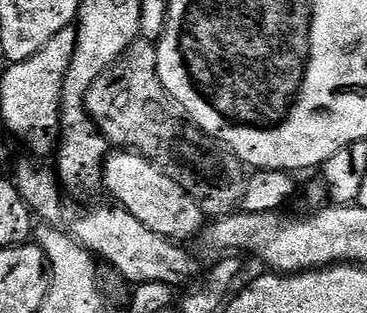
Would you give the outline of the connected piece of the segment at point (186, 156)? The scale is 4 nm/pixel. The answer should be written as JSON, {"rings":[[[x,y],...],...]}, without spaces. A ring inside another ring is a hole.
{"rings":[[[139,40],[132,43],[114,63],[94,81],[86,93],[86,110],[94,121],[98,131],[106,137],[107,143],[114,148],[125,148],[137,152],[148,159],[164,176],[176,180],[188,196],[196,200],[196,204],[206,216],[225,216],[239,205],[242,199],[242,189],[248,177],[244,163],[234,153],[216,139],[210,138],[198,129],[193,122],[176,112],[170,101],[170,94],[160,84],[156,56],[158,47],[153,41]]]}

